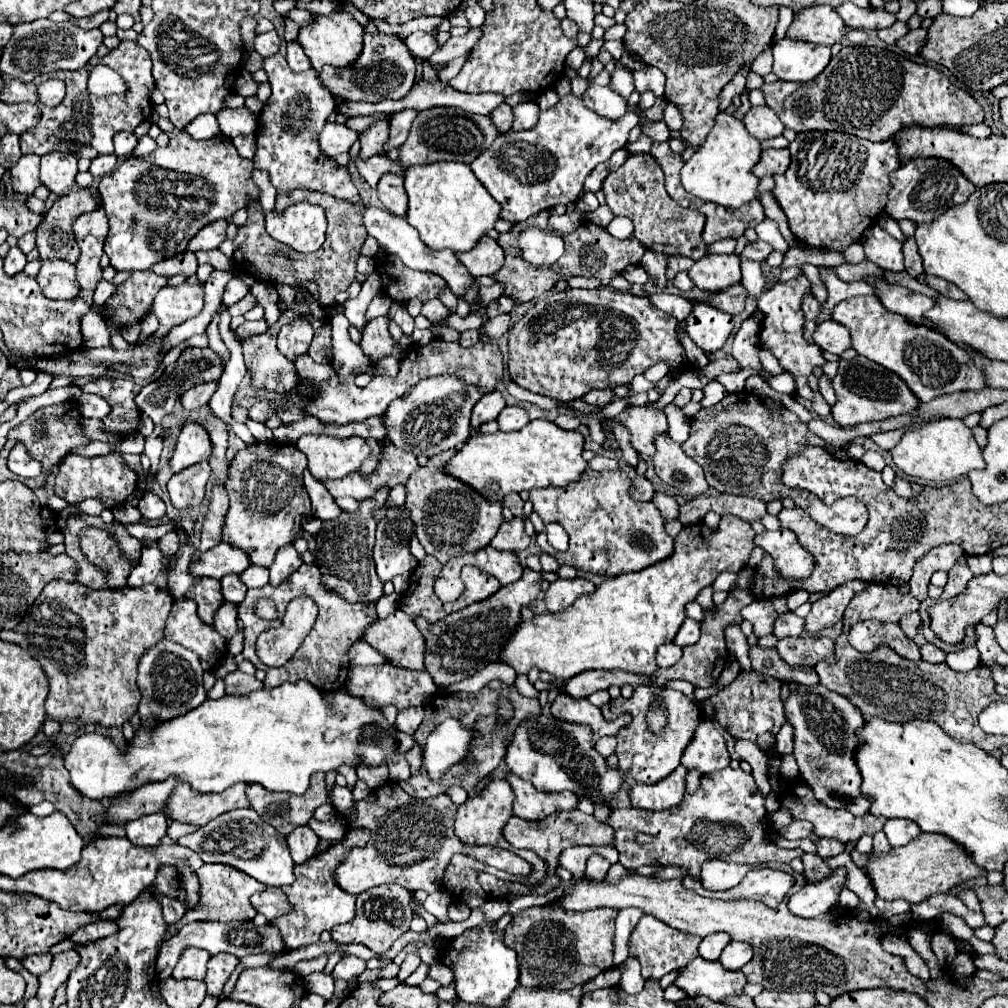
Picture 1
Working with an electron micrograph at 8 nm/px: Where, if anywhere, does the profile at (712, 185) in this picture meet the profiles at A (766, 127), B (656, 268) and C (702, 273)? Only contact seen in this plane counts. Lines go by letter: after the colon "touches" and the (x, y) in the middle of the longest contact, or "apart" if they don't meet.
A: touches (749, 132)
B: apart
C: apart

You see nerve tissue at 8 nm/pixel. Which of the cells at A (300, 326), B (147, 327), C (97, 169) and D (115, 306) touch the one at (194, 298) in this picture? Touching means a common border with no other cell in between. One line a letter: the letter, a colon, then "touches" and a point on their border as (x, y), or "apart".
A: apart
B: touches (157, 321)
C: apart
D: touches (154, 296)

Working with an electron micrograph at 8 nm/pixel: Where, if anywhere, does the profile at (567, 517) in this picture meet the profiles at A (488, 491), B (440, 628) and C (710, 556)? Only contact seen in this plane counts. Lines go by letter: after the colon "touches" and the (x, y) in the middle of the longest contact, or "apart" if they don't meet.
A: touches (560, 485)
B: apart
C: touches (646, 567)

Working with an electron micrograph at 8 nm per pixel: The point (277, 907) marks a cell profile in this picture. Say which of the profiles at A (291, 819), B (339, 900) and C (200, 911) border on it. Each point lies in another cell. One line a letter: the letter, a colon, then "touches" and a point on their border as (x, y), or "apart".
A: apart
B: touches (289, 903)
C: touches (251, 902)

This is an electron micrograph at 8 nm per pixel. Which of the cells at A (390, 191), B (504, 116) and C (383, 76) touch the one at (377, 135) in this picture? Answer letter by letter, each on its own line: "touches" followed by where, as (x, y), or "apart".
A: apart
B: apart
C: apart

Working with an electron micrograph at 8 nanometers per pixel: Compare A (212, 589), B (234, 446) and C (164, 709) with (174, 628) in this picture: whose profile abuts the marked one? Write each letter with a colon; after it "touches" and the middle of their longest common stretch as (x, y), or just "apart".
A: touches (197, 612)
B: apart
C: touches (189, 649)

